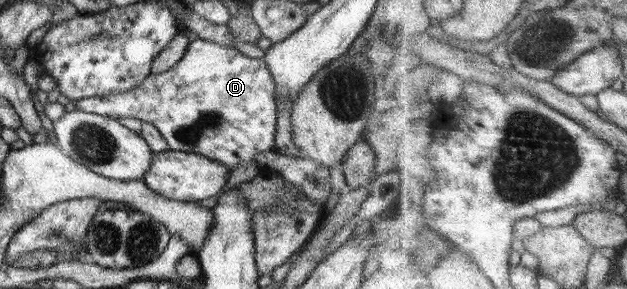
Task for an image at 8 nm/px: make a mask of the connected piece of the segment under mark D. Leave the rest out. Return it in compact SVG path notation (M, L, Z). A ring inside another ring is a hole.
M204 39L188 43L185 56L169 70L150 74L131 91L110 93L101 97L72 100L76 109L113 119L134 117L152 123L164 135L169 150L193 152L220 161L233 171L243 161L256 161L256 155L275 150L276 83L263 59L252 59L233 47L217 45Z

